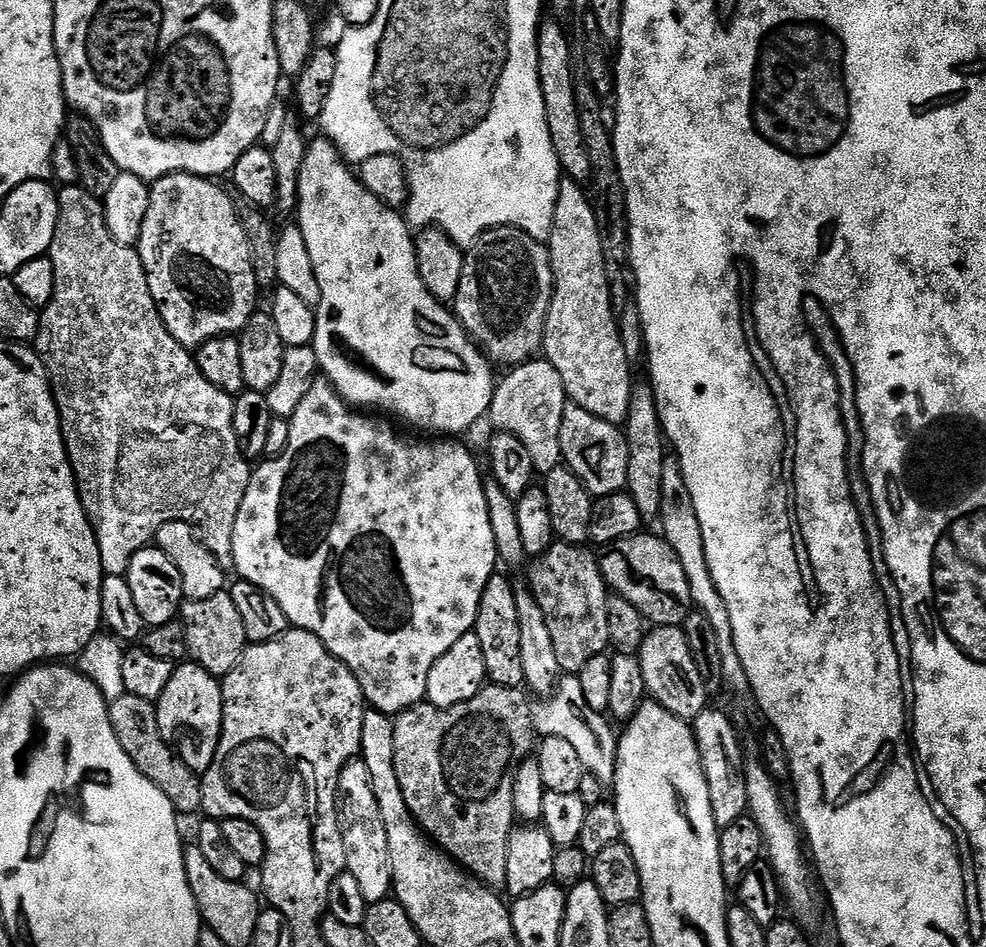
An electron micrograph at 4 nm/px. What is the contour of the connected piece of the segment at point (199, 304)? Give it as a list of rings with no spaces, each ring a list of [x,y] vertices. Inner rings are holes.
[[[172,172],[161,180],[151,181],[150,206],[146,206],[138,245],[158,314],[166,330],[189,350],[219,336],[236,336],[248,325],[258,308],[250,242],[246,242],[246,230],[242,230],[237,201],[232,201],[216,184],[219,183],[215,179],[189,172]]]

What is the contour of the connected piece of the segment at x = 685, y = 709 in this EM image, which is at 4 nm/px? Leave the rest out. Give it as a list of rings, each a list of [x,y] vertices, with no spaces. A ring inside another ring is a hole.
[[[653,627],[645,635],[638,655],[642,666],[642,678],[646,678],[648,696],[655,700],[656,703],[661,704],[666,710],[670,710],[670,714],[674,714],[679,720],[691,722],[698,718],[698,714],[702,714],[704,708],[709,707],[708,688],[702,682],[702,674],[698,674],[698,666],[694,666],[694,656],[690,654],[690,646],[686,642],[686,634],[683,627]]]

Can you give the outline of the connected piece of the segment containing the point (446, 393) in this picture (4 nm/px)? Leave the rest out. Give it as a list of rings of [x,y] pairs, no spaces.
[[[319,138],[312,140],[306,150],[306,158],[302,162],[302,174],[298,182],[298,194],[300,202],[298,205],[298,227],[302,230],[302,238],[306,238],[306,246],[310,249],[310,262],[314,262],[314,274],[318,274],[318,290],[322,290],[320,303],[315,305],[316,309],[316,333],[312,339],[312,349],[316,351],[316,363],[323,379],[335,388],[337,394],[344,399],[353,409],[376,410],[381,408],[389,417],[397,421],[405,420],[412,428],[421,428],[424,432],[441,432],[441,437],[456,438],[459,432],[472,428],[481,419],[488,415],[488,407],[492,405],[492,395],[496,392],[497,377],[492,377],[494,371],[483,351],[474,343],[471,336],[460,321],[456,319],[451,311],[448,312],[441,301],[436,300],[422,286],[422,278],[418,274],[418,262],[416,261],[416,242],[413,229],[407,219],[397,209],[389,208],[376,196],[370,194],[364,188],[359,175],[346,163],[338,149],[332,145],[331,140]]]

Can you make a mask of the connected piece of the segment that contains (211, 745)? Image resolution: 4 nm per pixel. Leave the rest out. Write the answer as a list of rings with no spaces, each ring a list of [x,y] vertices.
[[[191,662],[181,663],[173,667],[170,683],[166,690],[162,690],[155,705],[162,738],[182,758],[182,762],[190,766],[190,770],[203,774],[214,762],[214,754],[220,745],[220,731],[224,721],[221,681],[202,666]]]

